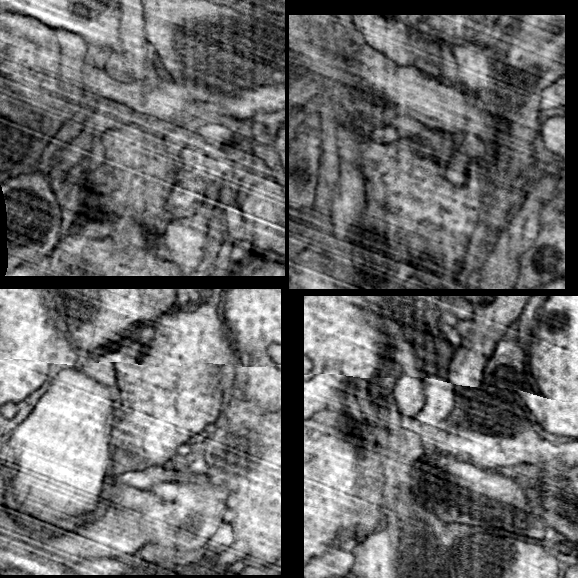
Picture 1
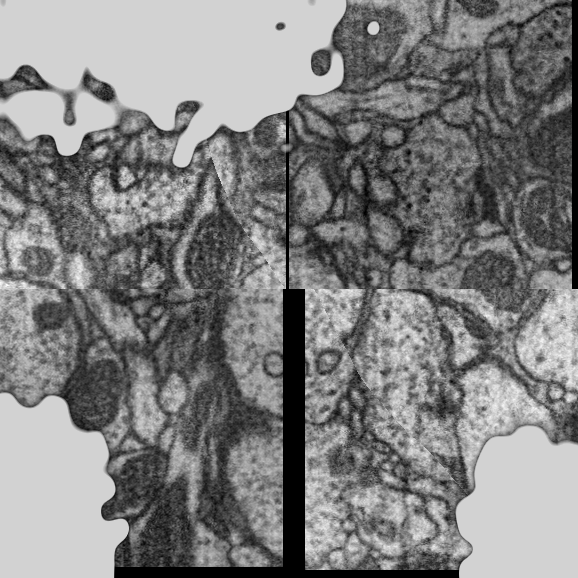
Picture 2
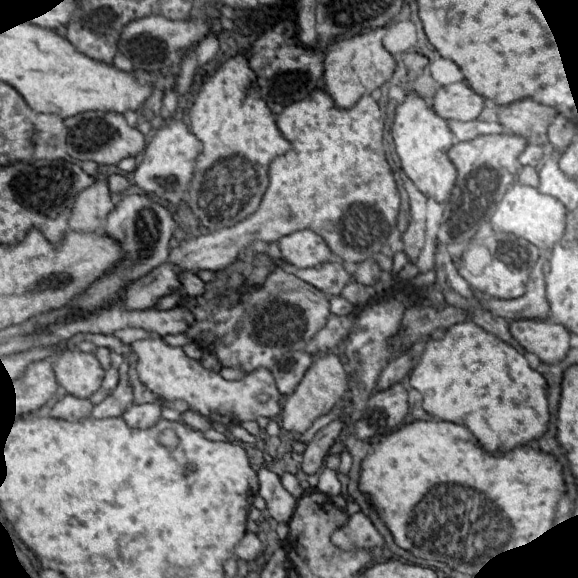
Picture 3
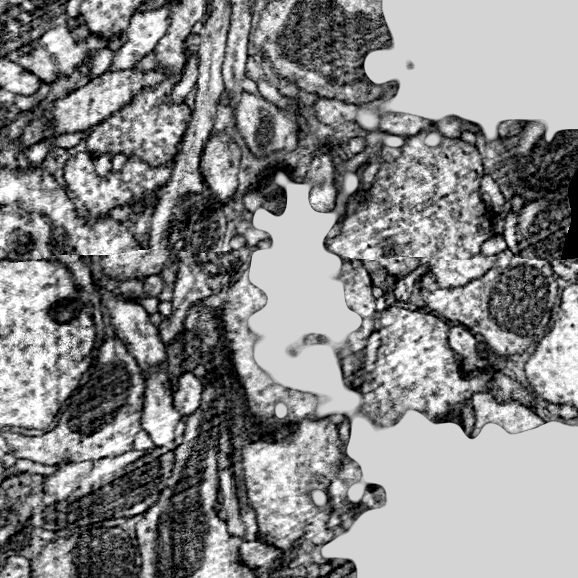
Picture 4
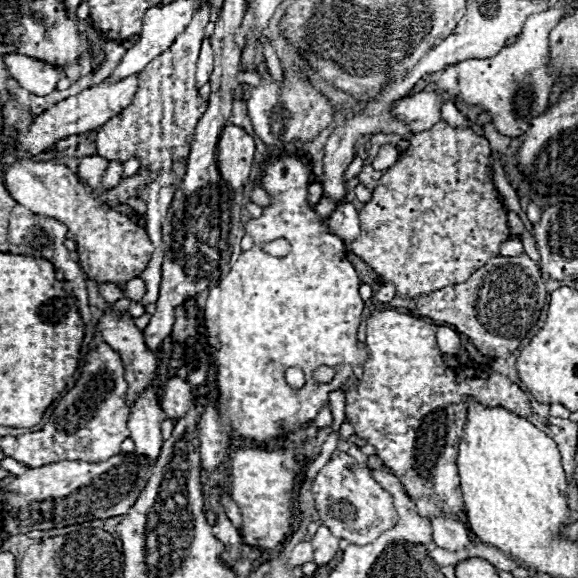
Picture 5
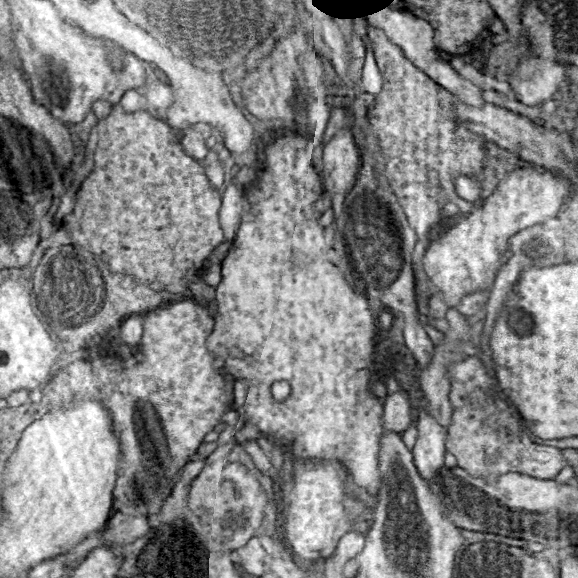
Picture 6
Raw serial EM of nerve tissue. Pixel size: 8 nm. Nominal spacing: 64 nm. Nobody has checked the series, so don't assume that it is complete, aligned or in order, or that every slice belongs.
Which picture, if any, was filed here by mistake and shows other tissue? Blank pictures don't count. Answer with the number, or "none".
3

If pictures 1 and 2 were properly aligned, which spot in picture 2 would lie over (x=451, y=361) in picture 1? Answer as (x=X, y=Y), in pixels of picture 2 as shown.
(x=156, y=355)

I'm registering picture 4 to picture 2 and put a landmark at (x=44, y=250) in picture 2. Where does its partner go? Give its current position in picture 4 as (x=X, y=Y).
(x=25, y=233)

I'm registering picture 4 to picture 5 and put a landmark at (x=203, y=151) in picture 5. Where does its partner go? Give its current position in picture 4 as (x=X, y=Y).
(x=189, y=152)

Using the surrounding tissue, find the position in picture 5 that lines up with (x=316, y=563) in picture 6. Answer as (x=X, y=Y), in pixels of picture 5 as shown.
(x=259, y=551)

